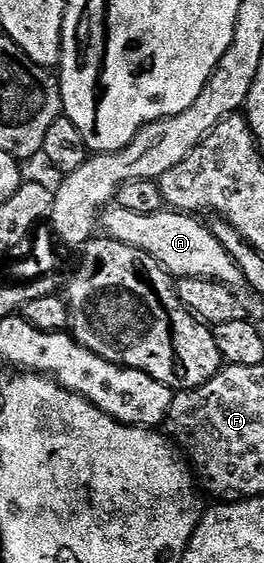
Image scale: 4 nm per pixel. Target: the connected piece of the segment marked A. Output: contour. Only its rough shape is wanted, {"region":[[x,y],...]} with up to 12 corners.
{"region":[[110,206],[105,235],[171,277],[247,291],[240,266],[199,217]]}

